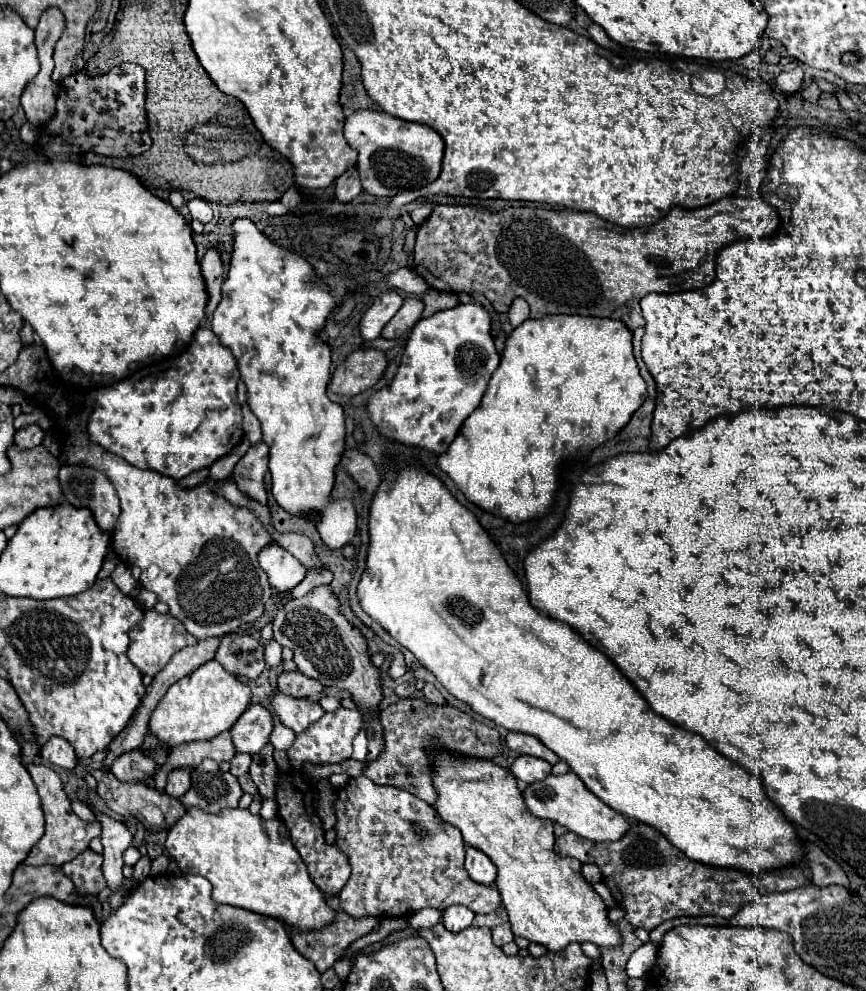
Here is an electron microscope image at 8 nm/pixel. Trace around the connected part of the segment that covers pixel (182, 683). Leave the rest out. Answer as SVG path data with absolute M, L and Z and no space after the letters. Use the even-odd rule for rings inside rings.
M210 660L168 688L166 696L152 712L150 730L160 738L162 744L168 746L178 746L182 742L194 740L210 740L220 732L232 728L232 724L248 708L250 696L252 692L248 684L226 672L216 660Z

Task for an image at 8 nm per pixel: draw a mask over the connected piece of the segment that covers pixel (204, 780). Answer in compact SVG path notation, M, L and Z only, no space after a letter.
M204 760L198 768L192 768L192 788L180 798L186 808L200 808L210 814L218 814L226 808L238 808L242 798L242 788L230 772L222 772L214 760Z

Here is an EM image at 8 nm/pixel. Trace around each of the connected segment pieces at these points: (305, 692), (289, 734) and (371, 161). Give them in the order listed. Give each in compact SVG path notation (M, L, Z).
M282 672L276 680L276 688L278 692L284 692L288 696L312 700L318 700L324 692L324 686L320 682L304 676L302 672Z
M276 720L274 732L272 732L272 736L270 736L272 746L274 746L276 750L288 750L290 744L294 744L294 740L296 740L296 734L294 734L290 728L286 728L282 722Z
M358 110L346 118L344 136L348 144L358 150L362 188L372 196L392 198L406 190L420 190L440 176L444 140L428 126L404 122L386 112Z

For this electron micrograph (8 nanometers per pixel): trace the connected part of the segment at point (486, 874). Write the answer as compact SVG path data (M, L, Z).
M474 846L466 848L466 870L474 882L494 884L496 866L492 864L492 860L482 850L478 850Z

